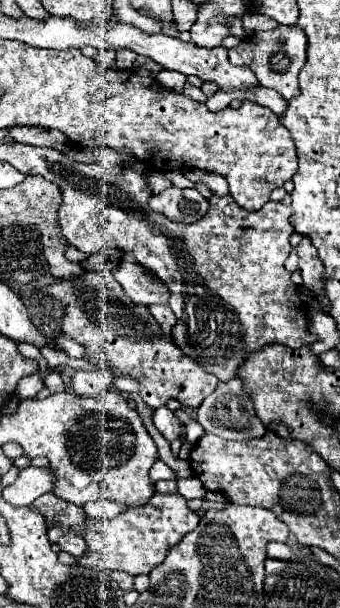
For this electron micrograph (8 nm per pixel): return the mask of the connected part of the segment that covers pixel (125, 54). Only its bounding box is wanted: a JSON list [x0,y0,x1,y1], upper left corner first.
[115,49,135,69]

